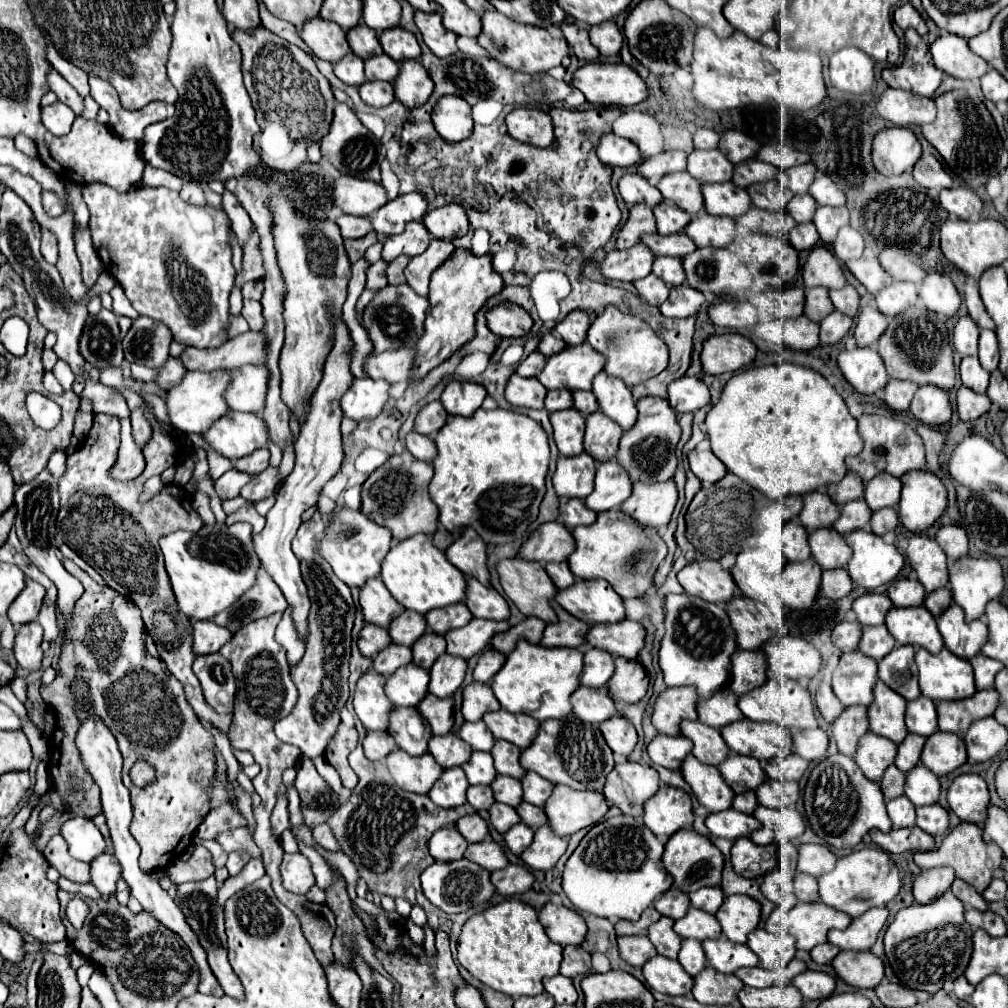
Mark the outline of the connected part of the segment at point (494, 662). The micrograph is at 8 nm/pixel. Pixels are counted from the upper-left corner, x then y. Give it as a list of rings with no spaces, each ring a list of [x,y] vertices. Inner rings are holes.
[[[486,649],[478,659],[478,665],[474,669],[474,679],[480,683],[488,683],[504,663],[506,663],[506,657],[500,651]]]

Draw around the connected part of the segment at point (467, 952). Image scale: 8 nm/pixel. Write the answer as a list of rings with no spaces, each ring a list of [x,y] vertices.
[[[508,899],[490,905],[482,913],[474,913],[464,923],[458,939],[458,961],[484,985],[518,999],[522,995],[544,993],[542,979],[558,975],[562,947],[544,935],[538,915],[530,905]]]

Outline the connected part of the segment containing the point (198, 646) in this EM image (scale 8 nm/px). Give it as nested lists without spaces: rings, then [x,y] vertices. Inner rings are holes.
[[[196,621],[194,623],[194,651],[198,655],[216,653],[230,639],[232,639],[232,633],[226,627],[216,625],[214,621]]]

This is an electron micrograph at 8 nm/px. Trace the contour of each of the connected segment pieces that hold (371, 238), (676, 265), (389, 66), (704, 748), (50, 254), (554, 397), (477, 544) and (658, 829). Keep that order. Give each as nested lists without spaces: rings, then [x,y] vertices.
[[[374,231],[368,233],[368,235],[364,235],[364,237],[360,237],[360,239],[344,239],[344,247],[346,247],[346,253],[348,253],[350,261],[356,263],[358,259],[362,259],[364,257],[364,251],[370,245],[374,245],[376,241],[378,239],[376,239],[376,233]]]
[[[656,257],[654,265],[652,265],[652,273],[656,277],[660,277],[668,287],[678,287],[678,285],[684,285],[684,281],[686,281],[682,259]]]
[[[384,53],[374,55],[374,57],[366,59],[364,63],[366,63],[366,79],[368,81],[380,79],[380,81],[390,81],[392,83],[400,73],[400,65]]]
[[[682,721],[680,729],[684,737],[692,739],[694,743],[692,755],[696,755],[696,759],[700,759],[702,763],[720,765],[728,757],[730,749],[718,729],[712,729],[700,721]]]
[[[42,231],[42,255],[48,263],[56,265],[58,261],[58,241],[56,241],[56,235],[52,231]]]
[[[556,389],[556,391],[548,391],[546,395],[546,409],[552,411],[562,411],[562,409],[572,409],[574,401],[572,401],[572,391],[566,389]]]
[[[466,527],[462,535],[446,549],[446,559],[464,575],[476,577],[484,585],[490,583],[490,573],[486,567],[486,543],[472,527]]]
[[[662,785],[656,795],[646,801],[644,825],[656,835],[670,839],[678,829],[692,827],[692,799],[684,789]]]

